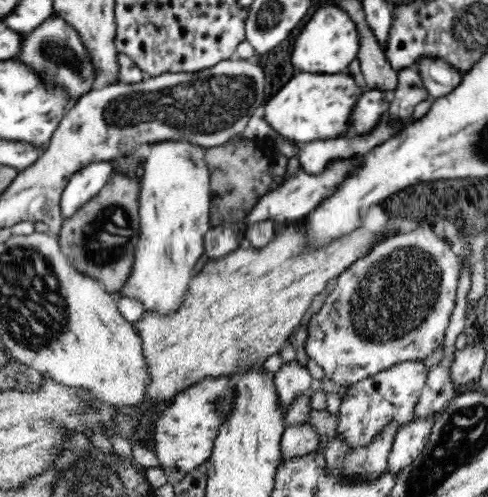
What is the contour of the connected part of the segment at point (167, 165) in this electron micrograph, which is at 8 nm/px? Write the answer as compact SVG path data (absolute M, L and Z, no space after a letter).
M165 141L152 145L149 157L142 162L143 175L139 196L139 227L134 262L130 276L119 294L134 298L145 312L158 316L172 316L186 301L194 266L204 253L204 238L215 220L211 212L210 172L205 162L205 148L187 141Z

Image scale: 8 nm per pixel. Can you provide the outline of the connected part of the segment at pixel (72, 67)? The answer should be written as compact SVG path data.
M52 16L44 20L44 24L40 24L36 30L22 33L22 48L20 48L20 56L16 56L16 59L36 69L46 81L62 85L71 98L68 110L82 95L85 95L84 92L88 88L92 90L93 68L88 60L87 52L79 34L63 18Z

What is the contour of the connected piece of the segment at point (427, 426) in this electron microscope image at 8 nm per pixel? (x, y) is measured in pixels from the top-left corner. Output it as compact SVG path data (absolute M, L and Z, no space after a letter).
M429 416L401 425L396 432L388 458L388 468L392 470L392 474L398 473L401 468L419 458L429 444L434 420L435 416Z

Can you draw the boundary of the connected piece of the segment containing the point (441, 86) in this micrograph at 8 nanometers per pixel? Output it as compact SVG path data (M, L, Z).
M424 58L415 65L428 89L430 97L440 99L460 86L464 73L452 68L446 61Z

